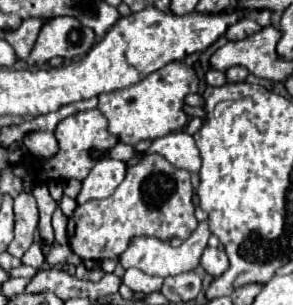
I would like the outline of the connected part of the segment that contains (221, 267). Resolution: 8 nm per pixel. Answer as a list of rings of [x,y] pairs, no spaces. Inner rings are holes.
[[[205,249],[203,257],[201,257],[201,267],[213,275],[213,277],[219,277],[223,275],[227,269],[229,269],[229,259],[225,255],[223,249]]]

